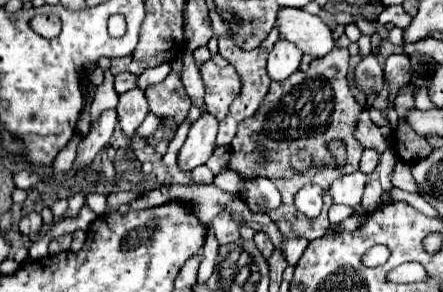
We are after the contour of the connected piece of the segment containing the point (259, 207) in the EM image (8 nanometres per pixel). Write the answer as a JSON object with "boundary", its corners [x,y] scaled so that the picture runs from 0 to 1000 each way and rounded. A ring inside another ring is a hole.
{"boundary":[[[506,579],[483,606],[483,627],[497,647],[542,675],[569,729],[605,729],[632,702],[632,661],[600,606],[555,613],[528,579]]]}

